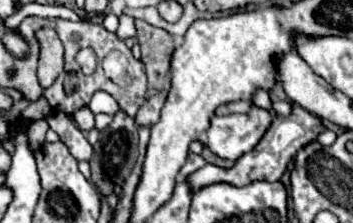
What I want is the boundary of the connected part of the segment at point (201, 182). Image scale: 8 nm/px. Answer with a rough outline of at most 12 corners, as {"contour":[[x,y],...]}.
{"contour":[[293,105],[275,117],[257,147],[235,167],[205,165],[185,181],[191,193],[279,181],[293,155],[325,129]]}

